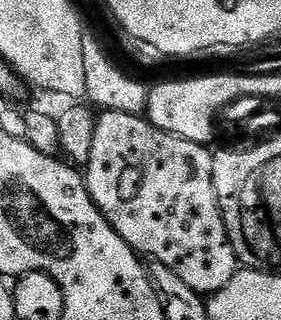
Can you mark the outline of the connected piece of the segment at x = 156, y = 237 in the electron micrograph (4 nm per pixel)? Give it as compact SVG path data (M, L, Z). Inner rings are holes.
M104 111L96 118L94 147L86 166L86 180L94 203L126 244L145 258L166 263L166 267L194 287L196 293L217 293L234 279L238 262L228 238L224 216L220 213L218 191L214 187L214 153L209 146L170 135L149 125L143 116Z

